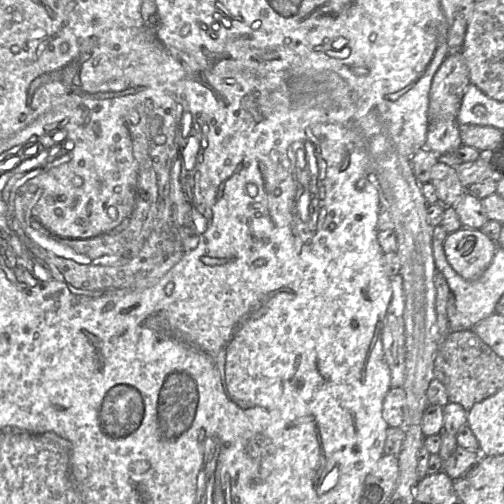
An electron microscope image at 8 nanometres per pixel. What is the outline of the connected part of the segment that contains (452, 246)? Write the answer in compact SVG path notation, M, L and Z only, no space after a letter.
M464 227L449 233L443 245L449 264L466 280L481 277L500 248L480 229Z

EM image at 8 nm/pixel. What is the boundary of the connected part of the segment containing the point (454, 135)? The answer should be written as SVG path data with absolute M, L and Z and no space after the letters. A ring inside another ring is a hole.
M432 120L430 122L426 149L439 156L451 155L462 144L457 120Z

